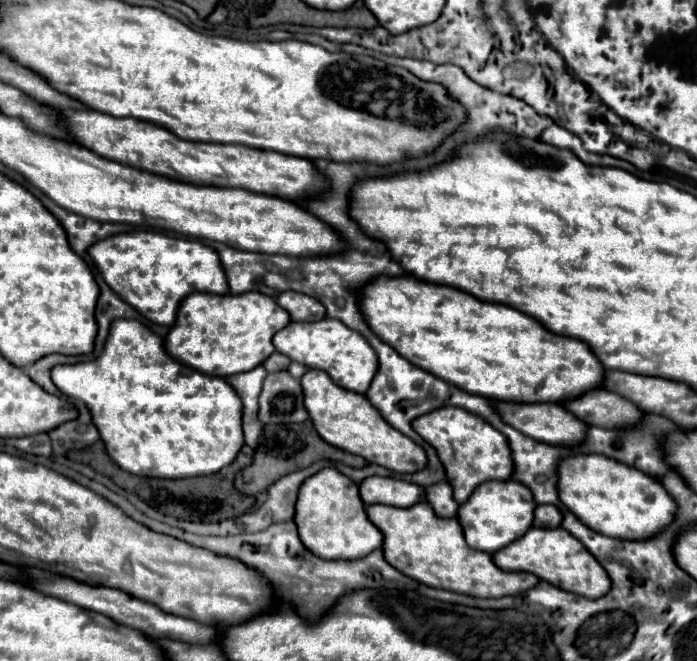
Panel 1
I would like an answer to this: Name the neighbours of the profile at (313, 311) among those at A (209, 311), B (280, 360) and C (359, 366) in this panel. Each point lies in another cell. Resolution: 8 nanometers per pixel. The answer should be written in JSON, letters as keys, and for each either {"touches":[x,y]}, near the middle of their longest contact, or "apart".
{"A":{"touches":[283,308]},"B":"apart","C":{"touches":[308,321]}}

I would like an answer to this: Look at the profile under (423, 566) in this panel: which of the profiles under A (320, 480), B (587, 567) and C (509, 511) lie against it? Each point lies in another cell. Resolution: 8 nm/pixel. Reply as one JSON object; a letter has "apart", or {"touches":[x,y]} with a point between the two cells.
{"A":{"touches":[375,525]},"B":{"touches":[514,570]},"C":{"touches":[467,542]}}

